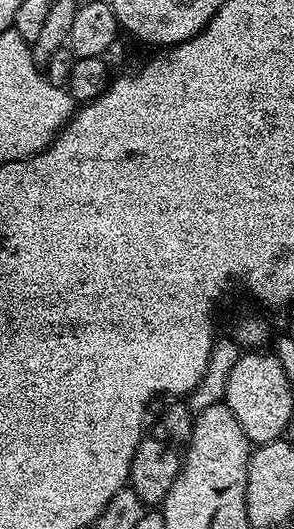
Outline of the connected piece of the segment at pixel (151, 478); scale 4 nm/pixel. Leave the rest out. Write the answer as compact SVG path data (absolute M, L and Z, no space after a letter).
M171 403L171 406L160 415L159 422L152 429L150 426L139 440L139 446L131 464L129 488L137 495L137 499L143 501L144 506L162 506L169 487L179 474L179 468L183 466L181 450L191 438L192 424L192 410L186 404Z

